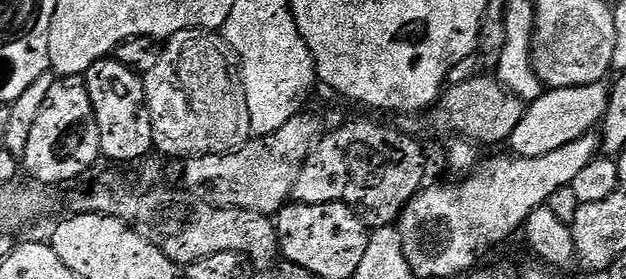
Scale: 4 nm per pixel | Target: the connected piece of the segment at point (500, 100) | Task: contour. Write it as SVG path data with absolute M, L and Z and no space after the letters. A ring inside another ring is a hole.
M480 74L472 80L450 85L426 113L427 120L439 132L452 132L455 138L462 138L476 145L503 144L523 124L525 102L500 84L494 75Z

